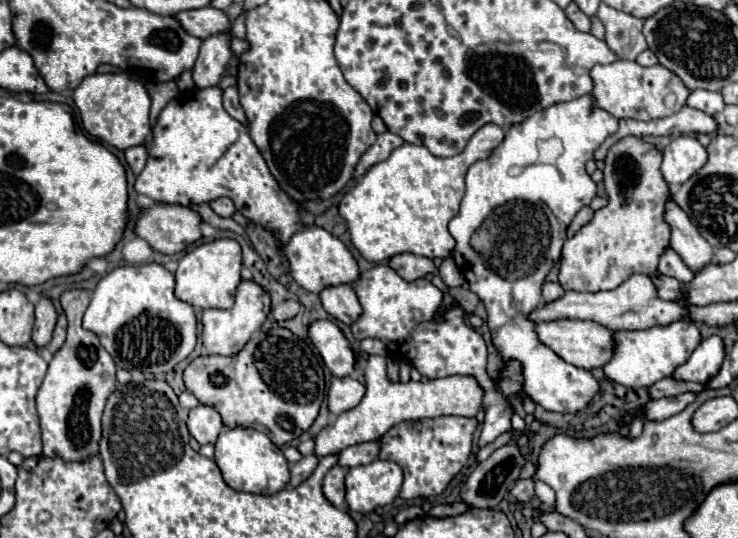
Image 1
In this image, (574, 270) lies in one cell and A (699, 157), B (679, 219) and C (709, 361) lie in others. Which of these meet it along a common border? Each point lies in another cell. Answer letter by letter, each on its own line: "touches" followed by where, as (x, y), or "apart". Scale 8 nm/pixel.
A: touches (661, 172)
B: touches (665, 221)
C: apart

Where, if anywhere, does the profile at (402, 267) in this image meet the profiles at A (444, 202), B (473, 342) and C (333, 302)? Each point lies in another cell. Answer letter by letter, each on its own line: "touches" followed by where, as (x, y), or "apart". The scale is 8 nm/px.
A: touches (412, 253)
B: touches (402, 277)
C: apart

